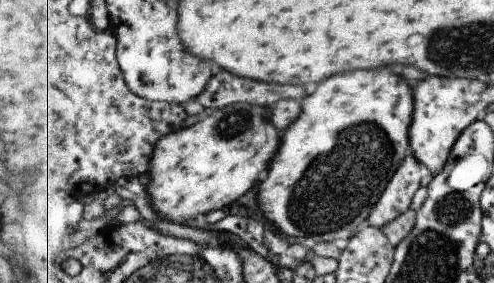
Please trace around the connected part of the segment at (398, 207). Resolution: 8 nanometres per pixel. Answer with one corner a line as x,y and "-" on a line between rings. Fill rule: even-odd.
408,154
396,174
389,181
384,195
375,206
367,224
383,228
397,216
404,215
411,208
413,196
421,188
426,167
414,154

